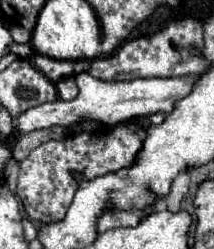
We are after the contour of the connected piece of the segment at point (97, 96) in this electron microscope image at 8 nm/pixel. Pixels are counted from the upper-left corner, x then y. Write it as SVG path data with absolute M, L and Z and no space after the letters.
M81 73L81 91L75 99L71 101L51 101L45 105L37 105L25 113L21 113L19 123L17 123L17 131L19 133L29 133L35 129L49 129L55 125L61 127L69 127L77 121L83 119L93 119L105 125L117 125L123 123L131 117L149 117L157 111L161 113L169 113L169 109L173 109L173 101L177 101L177 97L185 97L185 93L189 93L189 81L193 81L193 77L169 77L169 79L131 79L131 81L103 81L103 79L95 79L89 73Z

